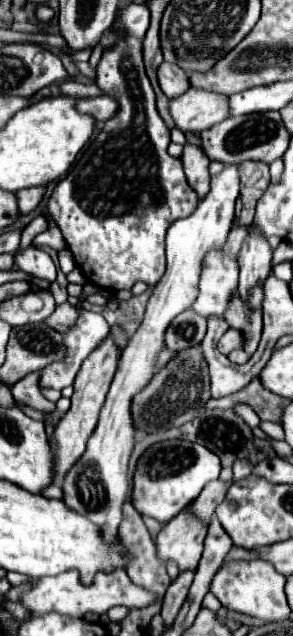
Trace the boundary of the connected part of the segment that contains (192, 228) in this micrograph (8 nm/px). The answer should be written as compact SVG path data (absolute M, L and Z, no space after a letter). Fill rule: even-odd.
M226 165L226 169L220 175L212 177L210 193L198 203L196 211L176 221L166 235L166 259L168 267L164 277L154 287L148 305L144 321L140 323L138 331L130 337L126 349L122 351L118 371L114 375L114 381L110 385L110 391L106 395L106 403L100 411L98 425L94 433L88 439L84 455L70 467L70 473L64 475L62 489L64 489L64 503L88 517L94 525L98 525L104 533L106 541L114 541L118 535L118 525L122 521L122 503L128 495L128 457L134 447L134 421L130 415L130 405L134 395L140 393L142 387L154 377L154 365L158 355L166 349L164 345L164 331L168 329L170 321L182 313L184 309L192 307L192 303L198 297L198 281L202 275L204 257L210 251L220 251L234 221L234 201L238 197L240 189L240 177L238 169L234 165Z

